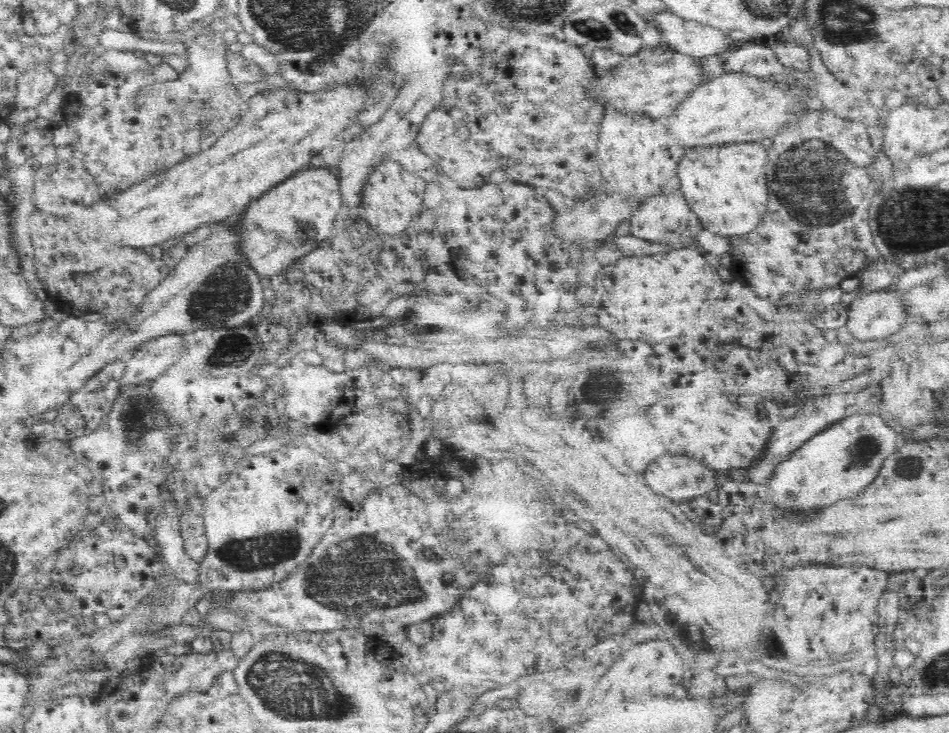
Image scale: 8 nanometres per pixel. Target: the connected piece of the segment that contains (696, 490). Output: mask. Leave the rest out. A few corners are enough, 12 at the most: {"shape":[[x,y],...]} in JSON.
{"shape":[[666,451],[640,476],[673,502],[710,491],[719,476],[696,457]]}

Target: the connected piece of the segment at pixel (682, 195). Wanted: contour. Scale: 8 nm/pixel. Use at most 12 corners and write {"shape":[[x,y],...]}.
{"shape":[[764,143],[684,144],[670,187],[704,230],[747,235],[769,198]]}

